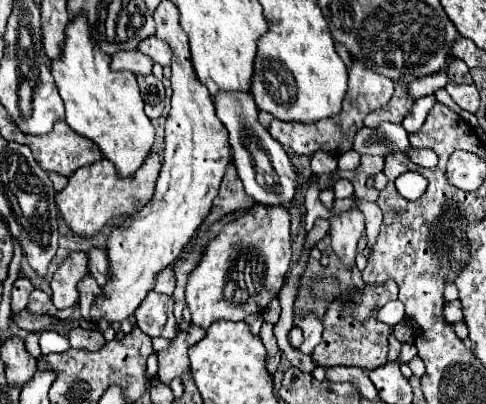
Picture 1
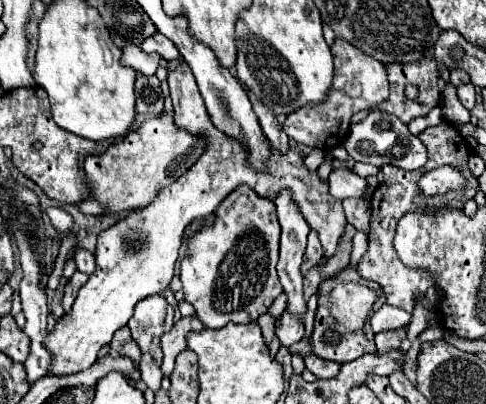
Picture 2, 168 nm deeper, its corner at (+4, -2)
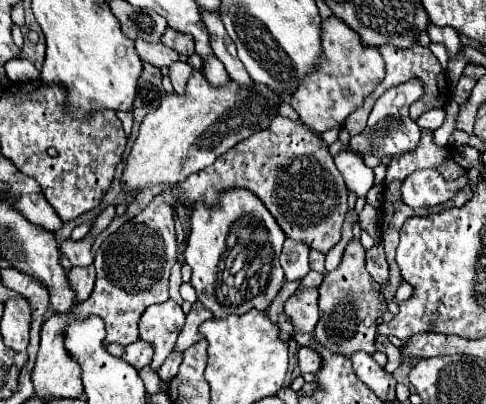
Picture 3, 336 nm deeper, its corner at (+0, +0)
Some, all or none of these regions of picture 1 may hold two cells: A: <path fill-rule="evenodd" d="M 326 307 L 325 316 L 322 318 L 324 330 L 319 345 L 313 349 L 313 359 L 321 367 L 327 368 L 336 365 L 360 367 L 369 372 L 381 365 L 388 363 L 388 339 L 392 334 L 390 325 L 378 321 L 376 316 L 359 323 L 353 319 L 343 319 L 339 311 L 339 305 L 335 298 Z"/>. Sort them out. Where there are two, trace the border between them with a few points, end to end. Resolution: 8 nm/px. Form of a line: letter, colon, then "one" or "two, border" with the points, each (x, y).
A: one

